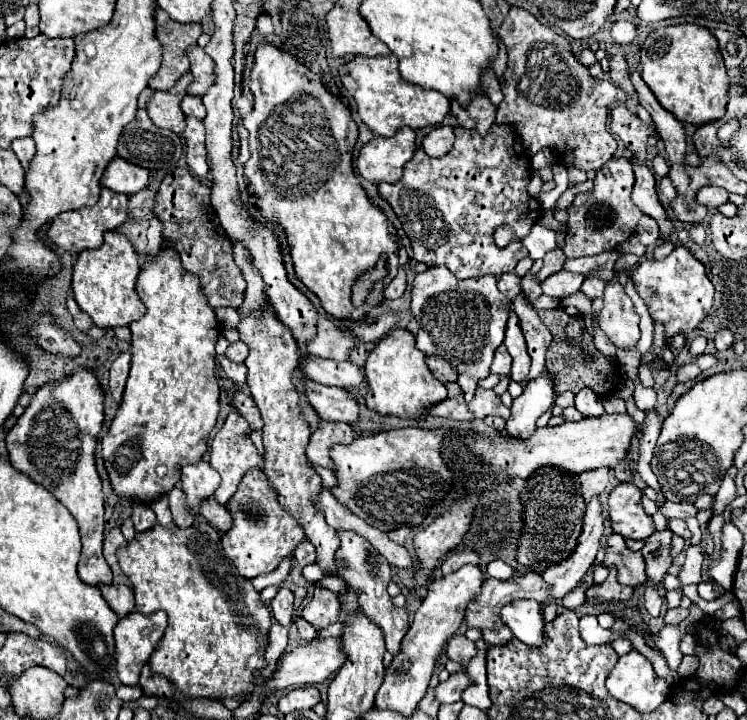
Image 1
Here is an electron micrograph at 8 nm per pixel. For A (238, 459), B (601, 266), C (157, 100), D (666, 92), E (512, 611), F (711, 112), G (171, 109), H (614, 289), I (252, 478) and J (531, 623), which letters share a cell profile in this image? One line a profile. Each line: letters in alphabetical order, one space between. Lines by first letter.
A
B
C G
D F
E J
H
I

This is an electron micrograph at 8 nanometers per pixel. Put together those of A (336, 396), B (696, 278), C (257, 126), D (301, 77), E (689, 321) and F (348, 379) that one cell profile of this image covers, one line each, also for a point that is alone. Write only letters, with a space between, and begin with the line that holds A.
A
B E
C D
F

